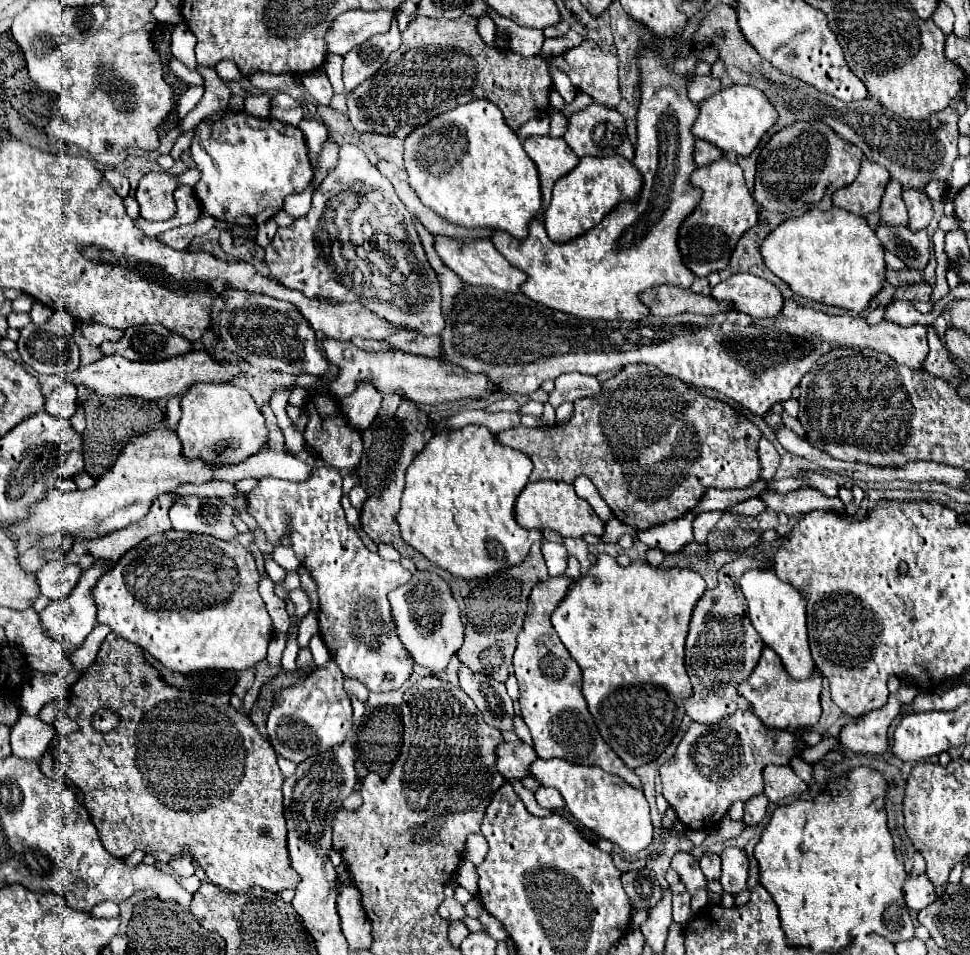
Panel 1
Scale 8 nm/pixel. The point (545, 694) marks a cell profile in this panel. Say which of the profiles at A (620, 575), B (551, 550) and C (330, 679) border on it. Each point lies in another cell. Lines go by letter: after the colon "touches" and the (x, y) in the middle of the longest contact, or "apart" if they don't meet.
A: touches (581, 684)
B: touches (557, 575)
C: apart

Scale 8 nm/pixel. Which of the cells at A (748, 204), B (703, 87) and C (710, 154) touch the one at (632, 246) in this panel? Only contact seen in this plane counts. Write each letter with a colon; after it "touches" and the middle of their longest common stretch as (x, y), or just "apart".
A: touches (682, 221)
B: touches (687, 94)
C: touches (692, 153)

